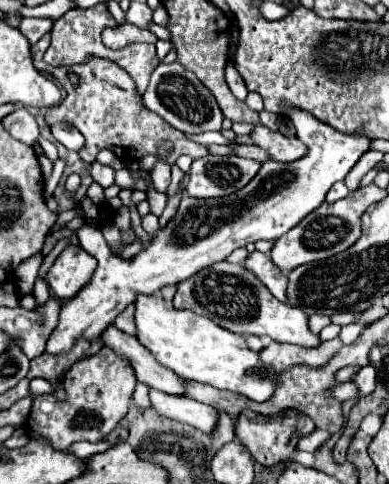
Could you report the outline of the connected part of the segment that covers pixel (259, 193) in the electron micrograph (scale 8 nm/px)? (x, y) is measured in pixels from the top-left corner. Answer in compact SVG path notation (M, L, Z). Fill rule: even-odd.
M288 111L288 119L296 127L296 137L308 145L308 155L304 159L288 165L268 161L260 167L248 187L224 199L184 197L178 213L166 229L160 229L154 235L152 245L148 245L132 261L112 255L102 231L92 223L82 223L76 229L76 235L80 247L96 259L96 271L92 281L62 307L58 327L54 329L46 351L68 351L78 337L98 337L110 323L114 323L116 315L134 303L138 295L154 295L166 285L176 285L200 269L224 261L238 247L246 247L248 243L256 243L260 239L278 239L326 201L328 189L348 175L372 143L372 139L364 133L340 133L326 123L312 119L312 115L304 115L304 111Z

